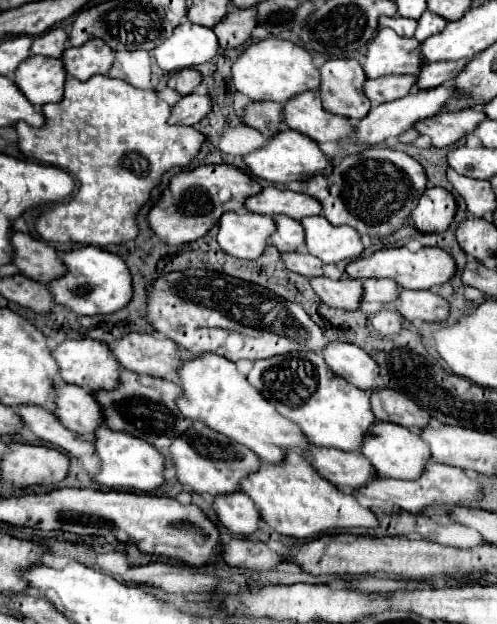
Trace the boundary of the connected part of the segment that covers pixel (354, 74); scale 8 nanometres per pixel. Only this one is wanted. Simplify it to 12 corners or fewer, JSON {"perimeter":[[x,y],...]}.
{"perimeter":[[355,58],[327,60],[321,70],[325,110],[365,118],[367,76]]}

